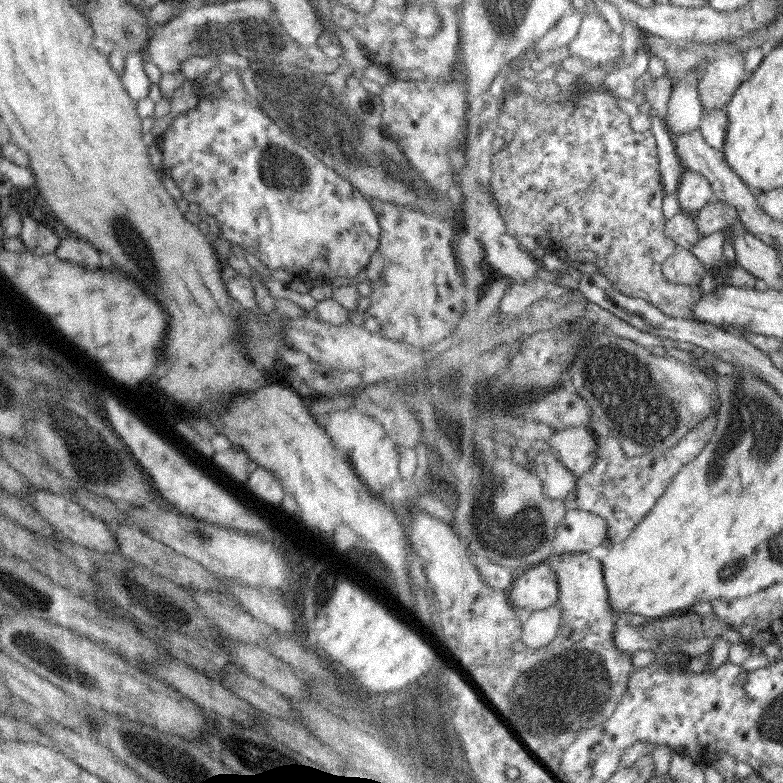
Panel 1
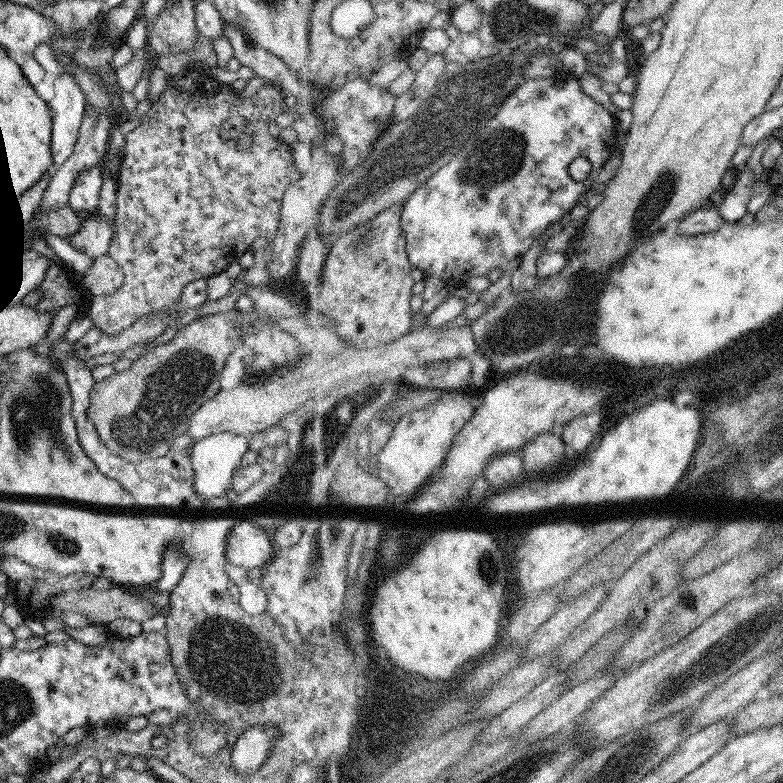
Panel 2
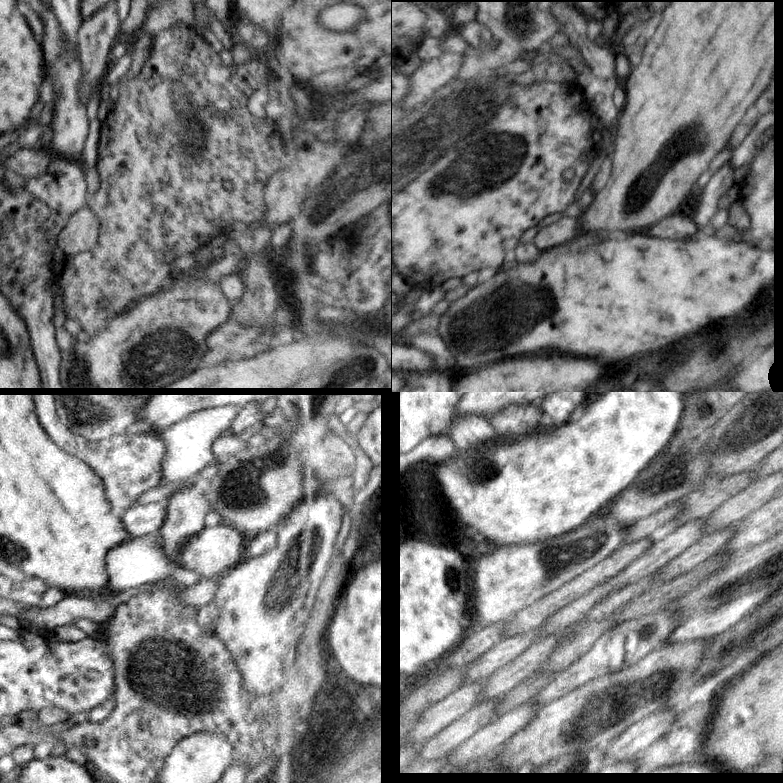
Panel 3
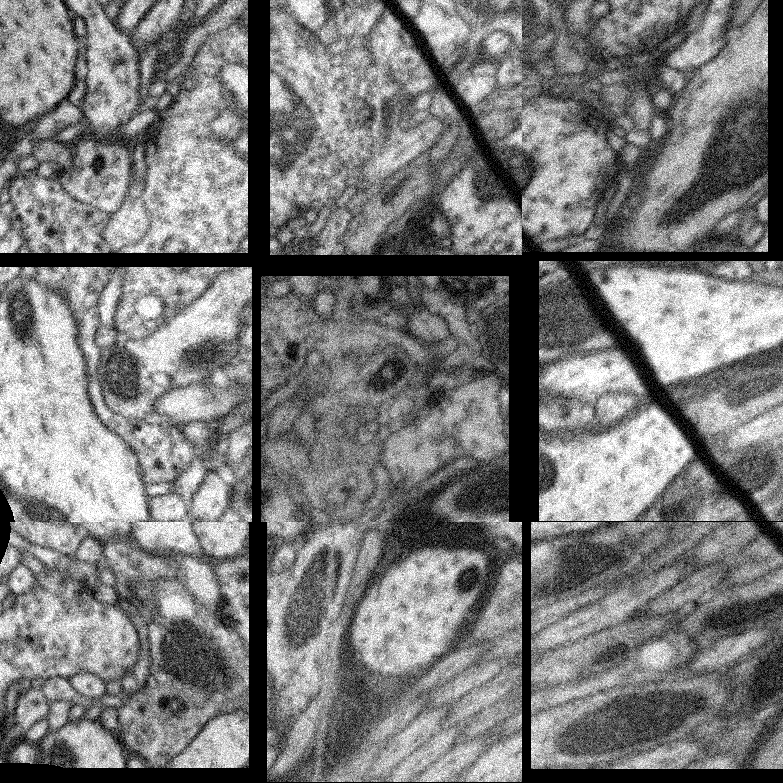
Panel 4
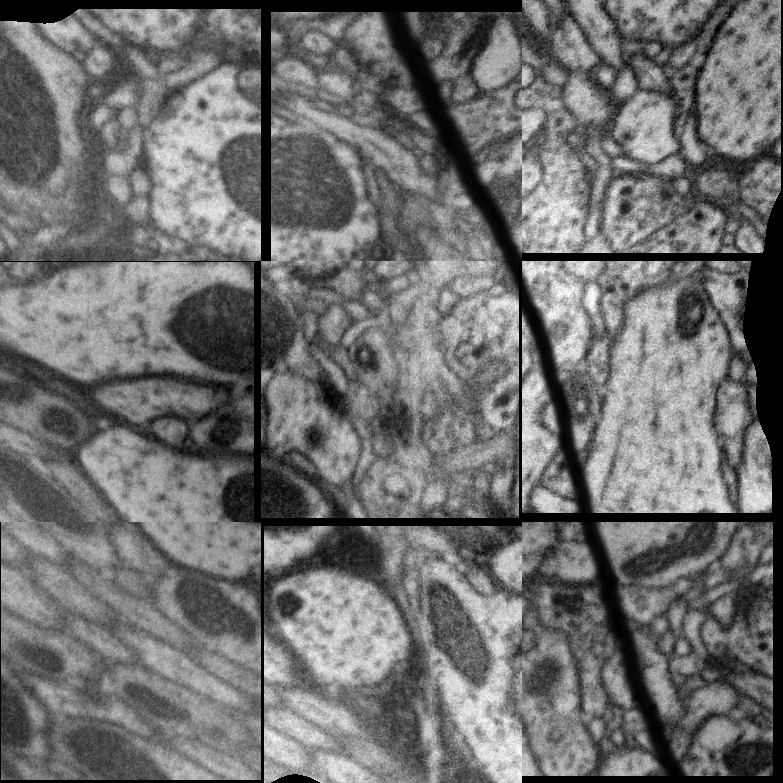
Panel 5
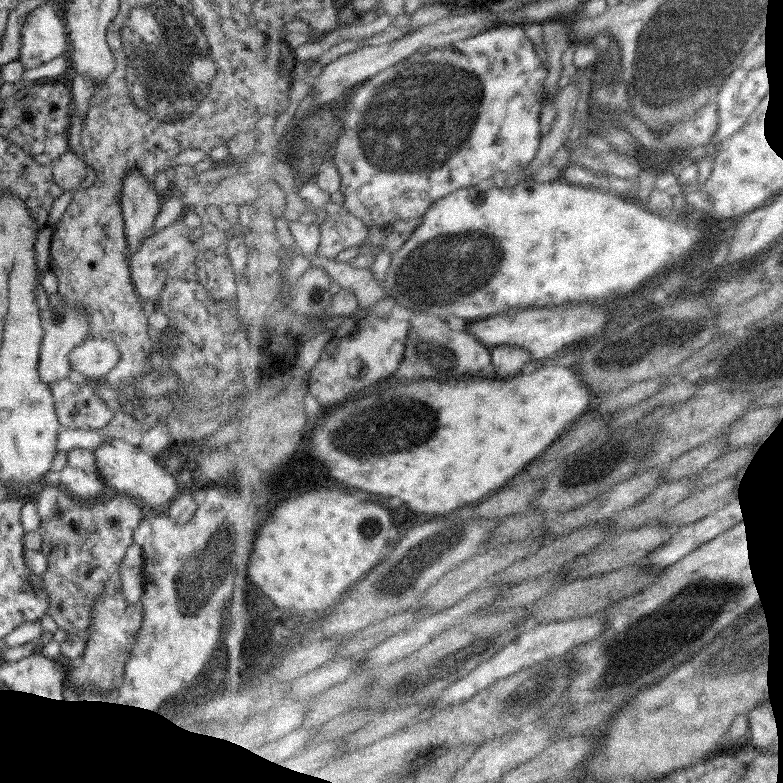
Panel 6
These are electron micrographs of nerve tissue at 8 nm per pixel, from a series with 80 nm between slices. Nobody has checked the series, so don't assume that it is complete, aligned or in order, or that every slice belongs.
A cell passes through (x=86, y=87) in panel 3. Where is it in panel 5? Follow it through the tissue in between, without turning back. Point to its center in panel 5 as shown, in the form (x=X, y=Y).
(x=587, y=8)

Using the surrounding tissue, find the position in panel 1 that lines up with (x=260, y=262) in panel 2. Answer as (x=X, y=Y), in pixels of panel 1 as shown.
(x=525, y=256)

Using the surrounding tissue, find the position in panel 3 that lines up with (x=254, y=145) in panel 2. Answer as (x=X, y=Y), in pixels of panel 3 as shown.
(x=234, y=127)

